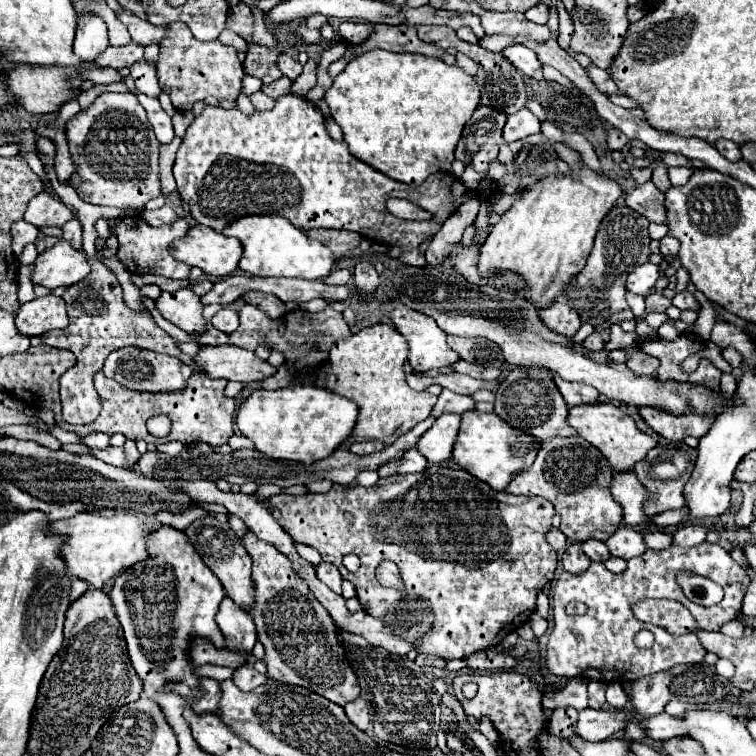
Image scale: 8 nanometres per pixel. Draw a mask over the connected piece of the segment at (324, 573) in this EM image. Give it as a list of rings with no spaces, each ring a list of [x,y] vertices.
[[[321,563],[321,565],[317,567],[317,577],[319,577],[331,591],[335,591],[335,593],[341,595],[341,573],[339,573],[333,565]]]

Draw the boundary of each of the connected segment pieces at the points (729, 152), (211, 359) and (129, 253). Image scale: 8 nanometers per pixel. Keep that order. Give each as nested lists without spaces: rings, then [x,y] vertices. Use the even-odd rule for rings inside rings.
[[[721,139],[721,143],[715,143],[715,149],[729,161],[741,161],[741,151],[739,151],[739,145],[733,143],[733,141],[727,141],[727,139]]]
[[[215,345],[201,347],[191,361],[211,379],[227,379],[239,383],[263,381],[271,377],[277,369],[267,361],[261,361],[253,351],[235,345]]]
[[[131,215],[131,217],[121,217],[121,219],[111,219],[109,229],[119,239],[117,259],[125,265],[125,269],[129,273],[135,273],[135,275],[153,273],[153,275],[161,275],[167,279],[189,280],[189,267],[185,263],[175,261],[169,253],[171,241],[175,241],[177,237],[183,237],[189,231],[189,225],[185,219],[179,217],[173,223],[167,223],[161,227],[151,227],[139,215]]]

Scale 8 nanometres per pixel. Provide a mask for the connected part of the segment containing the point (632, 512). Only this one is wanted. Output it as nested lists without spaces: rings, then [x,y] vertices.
[[[633,471],[613,473],[611,479],[611,497],[623,507],[623,521],[631,527],[647,527],[649,519],[643,515],[643,501],[647,499],[647,491],[639,483]]]

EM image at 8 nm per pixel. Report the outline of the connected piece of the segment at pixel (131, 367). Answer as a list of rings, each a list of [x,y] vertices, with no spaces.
[[[123,347],[113,351],[103,365],[103,373],[115,381],[119,381],[121,385],[135,389],[135,391],[181,391],[185,387],[185,381],[191,377],[193,369],[185,363],[181,363],[177,357],[171,355],[161,355],[149,349],[141,349],[141,347]]]

